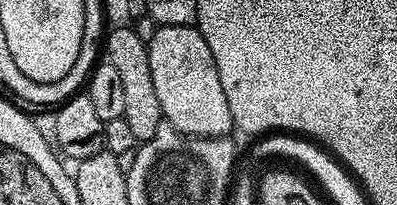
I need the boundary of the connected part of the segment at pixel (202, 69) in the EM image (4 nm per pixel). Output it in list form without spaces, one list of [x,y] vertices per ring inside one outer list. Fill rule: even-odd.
[[[159,25],[146,46],[148,67],[152,67],[152,87],[160,99],[162,116],[174,128],[190,137],[224,137],[234,129],[224,87],[220,87],[218,63],[204,43],[204,35],[194,25]]]

